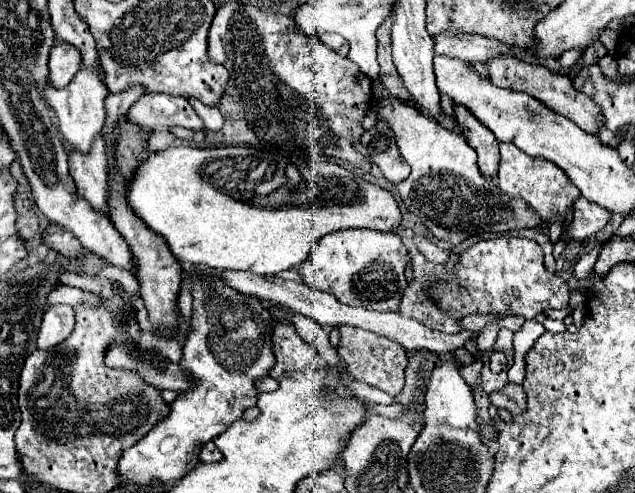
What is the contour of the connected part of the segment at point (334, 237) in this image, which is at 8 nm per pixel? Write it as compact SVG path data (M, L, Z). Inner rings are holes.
M371 229L335 231L319 239L299 269L301 279L315 291L331 293L337 301L351 307L365 307L373 311L395 311L407 289L405 267L407 249L399 235Z

